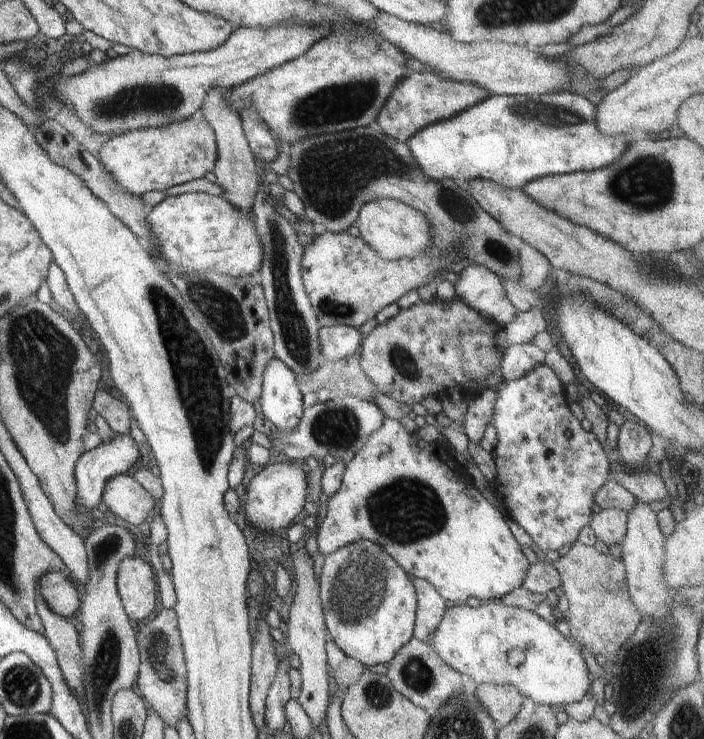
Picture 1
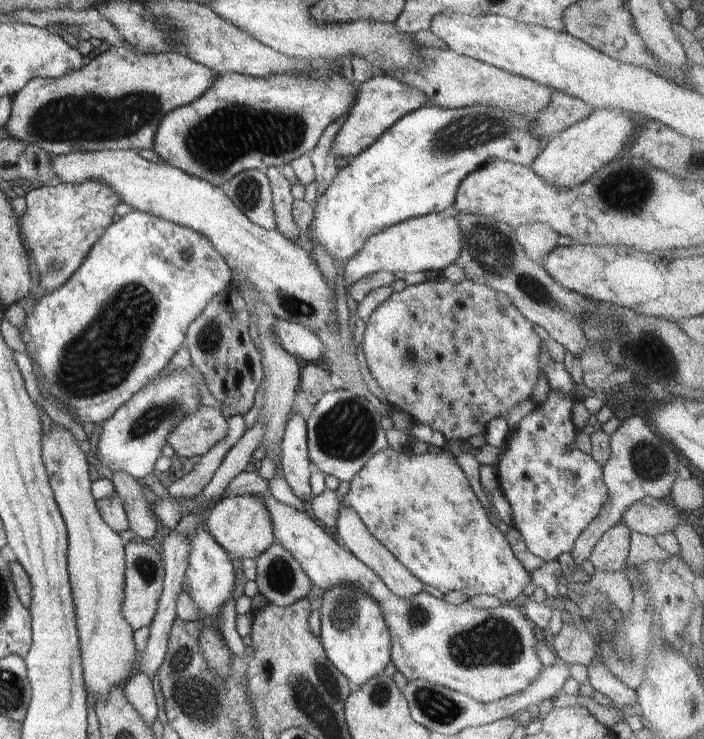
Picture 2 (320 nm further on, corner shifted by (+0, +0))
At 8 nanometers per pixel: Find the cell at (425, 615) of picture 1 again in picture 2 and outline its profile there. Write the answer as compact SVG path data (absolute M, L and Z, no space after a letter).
M342 498L339 500L339 515L335 527L338 536L344 542L344 548L358 560L361 560L368 568L371 568L376 576L390 589L390 592L393 592L397 597L409 597L414 596L417 592L424 591L423 582L420 582L405 566L402 566L390 554L390 551L370 534L359 514L352 507L349 507Z

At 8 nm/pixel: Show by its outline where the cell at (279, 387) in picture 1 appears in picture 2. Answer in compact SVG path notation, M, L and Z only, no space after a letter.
M296 411L287 422L281 449L279 463L283 476L301 501L311 501L314 498L310 489L310 474L313 465L307 451L307 426L301 414Z

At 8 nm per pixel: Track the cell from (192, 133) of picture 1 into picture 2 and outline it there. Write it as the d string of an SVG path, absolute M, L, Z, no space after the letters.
M104 183L44 184L25 194L26 211L20 215L19 234L27 257L36 265L37 284L49 293L59 289L80 268L90 247L112 224L115 208L122 203Z

